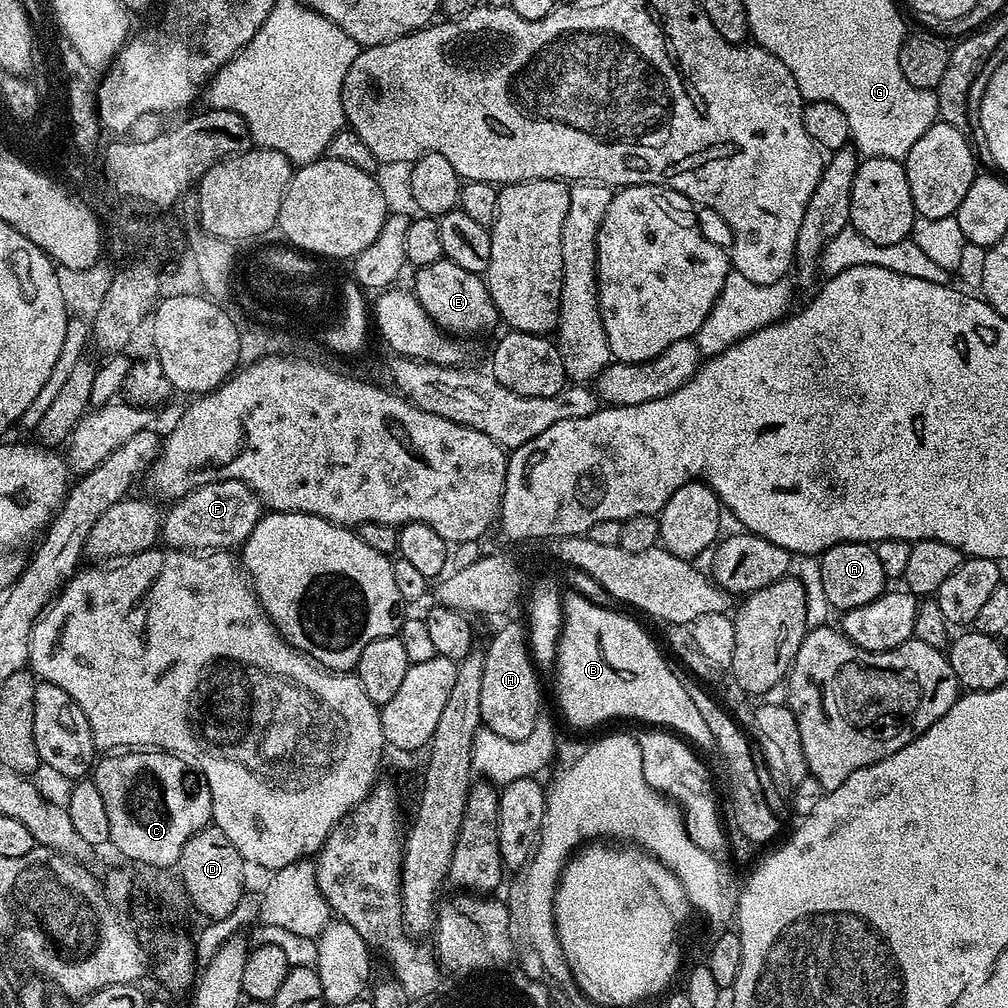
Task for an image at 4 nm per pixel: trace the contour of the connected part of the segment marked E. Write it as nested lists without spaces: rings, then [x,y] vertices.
[[[441,259],[425,268],[415,269],[414,295],[422,310],[441,332],[452,338],[476,336],[498,324],[496,307],[488,293],[488,285],[477,273],[462,270],[454,262]]]

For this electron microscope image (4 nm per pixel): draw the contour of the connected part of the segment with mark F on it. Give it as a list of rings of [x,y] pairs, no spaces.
[[[218,480],[214,484],[203,484],[200,488],[195,488],[193,492],[188,492],[186,495],[180,497],[179,500],[175,501],[171,505],[172,508],[169,512],[165,511],[162,516],[162,540],[168,544],[167,547],[172,550],[228,550],[231,549],[231,544],[236,544],[236,546],[243,545],[244,539],[247,538],[254,526],[260,521],[262,515],[262,505],[256,496],[253,495],[252,491],[244,484],[238,482],[237,480]]]

